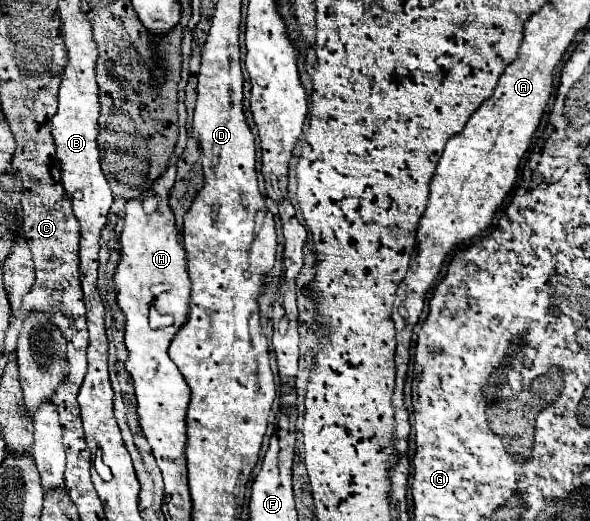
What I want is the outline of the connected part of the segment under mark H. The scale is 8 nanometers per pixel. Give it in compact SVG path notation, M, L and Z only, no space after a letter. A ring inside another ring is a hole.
M194 21L188 23L184 29L182 39L182 81L180 81L180 103L178 103L178 127L180 137L174 149L174 155L170 159L168 169L152 183L154 191L166 193L166 197L160 195L158 209L154 213L144 213L142 203L138 199L130 199L124 209L124 229L120 235L120 261L114 271L114 287L116 287L116 299L118 307L122 309L126 317L126 347L130 351L126 359L126 369L132 375L134 389L136 389L136 401L138 401L138 415L140 415L140 427L152 447L152 453L156 457L158 467L186 467L184 457L184 443L186 443L186 403L190 401L190 389L186 387L186 381L182 379L182 373L174 367L174 363L168 359L168 345L174 333L182 327L188 315L188 299L190 299L190 279L186 273L186 255L184 247L178 241L174 215L168 207L168 193L174 185L176 177L176 159L180 157L182 149L186 147L186 109L182 103L182 89L188 79L188 59L190 59L190 41L192 41L192 29L196 27ZM154 285L166 285L168 291L162 291L160 295L152 293ZM154 305L156 311L162 315L172 315L174 323L152 329L148 323L148 307Z

